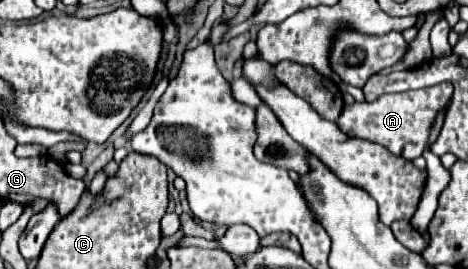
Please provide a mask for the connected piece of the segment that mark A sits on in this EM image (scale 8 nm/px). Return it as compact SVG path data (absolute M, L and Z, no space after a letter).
M450 82L436 84L430 88L422 88L422 90L408 90L402 94L386 94L386 96L374 100L372 104L344 106L344 110L338 118L338 126L342 132L346 132L354 138L374 140L374 142L386 146L392 154L398 154L406 160L414 160L424 152L430 124L432 124L436 112L444 104L450 102L450 94L452 94Z

